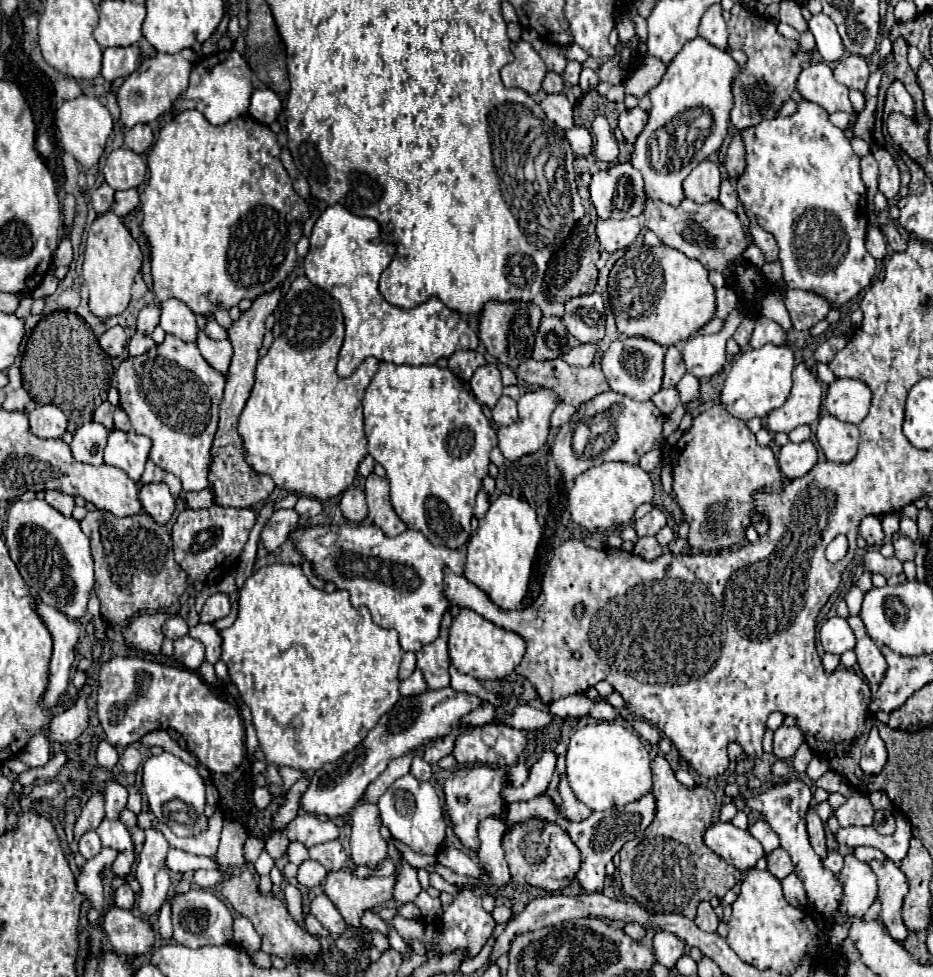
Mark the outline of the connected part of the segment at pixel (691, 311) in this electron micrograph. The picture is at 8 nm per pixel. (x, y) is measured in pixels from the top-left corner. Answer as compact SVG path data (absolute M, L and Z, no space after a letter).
M664 244L654 248L628 248L610 270L608 296L616 316L616 326L622 334L644 336L660 346L688 340L714 316L716 308L714 286L708 282L708 270L698 260L692 260Z

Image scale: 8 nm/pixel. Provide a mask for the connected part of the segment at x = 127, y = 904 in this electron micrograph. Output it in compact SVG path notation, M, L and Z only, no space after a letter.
M128 884L120 886L120 888L114 892L114 904L116 904L118 908L126 908L126 910L130 910L130 908L134 906L134 892L130 890Z

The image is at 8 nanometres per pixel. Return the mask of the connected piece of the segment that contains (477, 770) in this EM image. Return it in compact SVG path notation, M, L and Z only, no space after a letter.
M476 764L476 766L462 766L444 782L444 794L446 794L446 812L450 816L454 834L458 840L478 854L480 840L478 840L478 824L490 816L504 818L508 804L502 798L502 790L508 786L506 772L498 766L490 764Z

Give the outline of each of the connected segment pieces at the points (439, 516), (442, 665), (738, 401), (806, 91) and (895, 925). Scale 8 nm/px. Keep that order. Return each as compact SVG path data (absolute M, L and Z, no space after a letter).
M380 362L376 376L366 388L364 400L364 434L368 454L384 466L390 482L390 500L396 514L410 530L422 532L432 544L460 548L470 538L470 520L476 494L488 474L488 454L498 444L496 430L490 426L482 406L462 382L448 370L432 366L398 366Z
M446 612L442 618L440 636L432 644L428 644L420 652L416 652L418 668L424 674L428 690L440 690L446 684L450 684L450 674L448 674L450 656L448 656L448 648L446 648L450 622L452 622L452 616L450 616L450 612Z
M762 346L758 350L750 348L740 354L740 358L730 368L726 382L722 386L720 400L724 408L740 418L740 420L752 420L752 418L766 418L772 410L780 408L784 400L788 398L790 386L792 386L792 368L794 368L794 352L790 346Z
M818 62L800 72L796 90L810 102L822 106L828 114L836 110L852 112L852 104L848 100L848 88L832 76L828 64Z
M872 860L870 862L870 868L878 876L878 900L882 904L880 922L886 926L888 934L894 940L904 942L908 932L906 932L906 926L902 922L900 910L902 910L902 900L904 900L904 896L908 892L906 876L890 860L886 860L886 862Z

